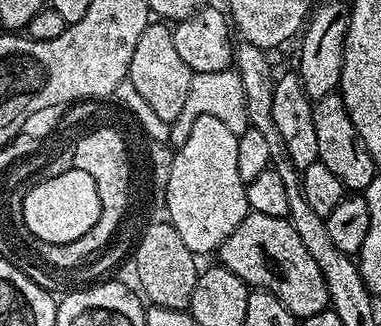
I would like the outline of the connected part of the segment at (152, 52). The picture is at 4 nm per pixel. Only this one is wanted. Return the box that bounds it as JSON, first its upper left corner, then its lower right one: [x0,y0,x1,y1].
[127,22,194,122]

